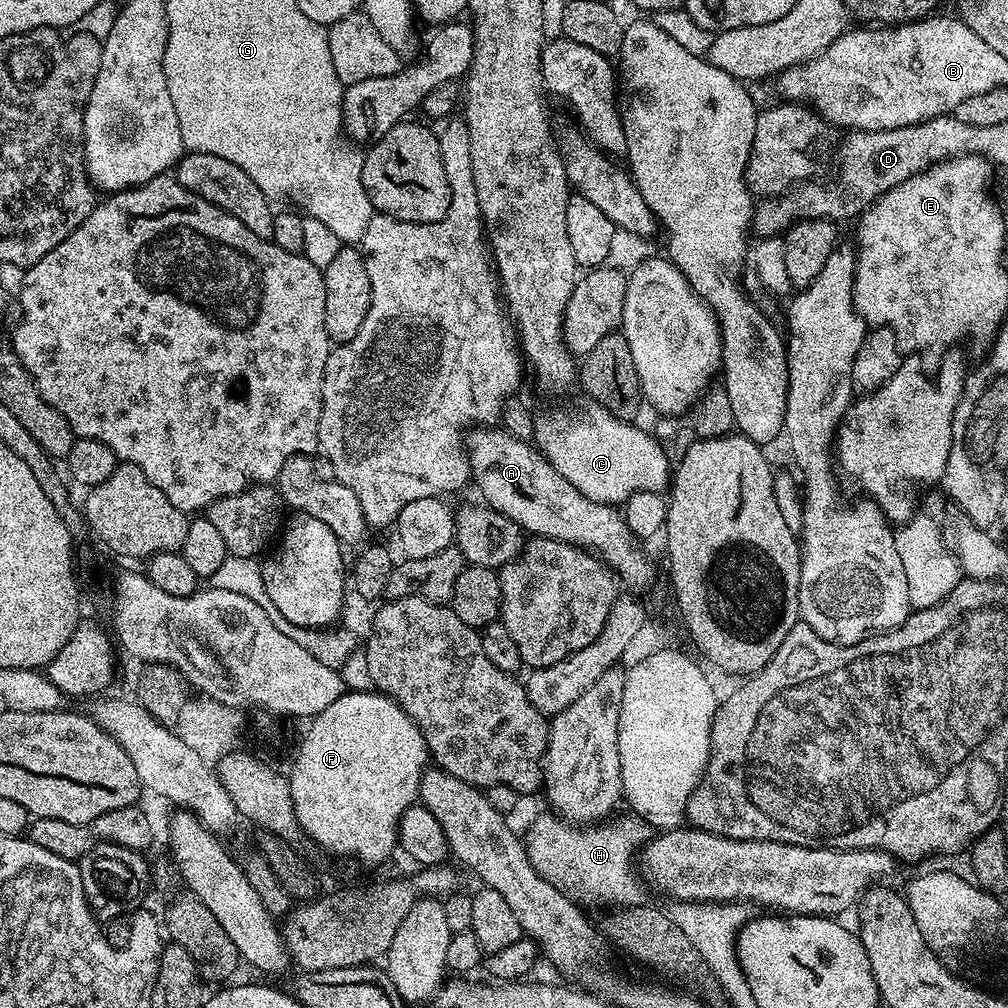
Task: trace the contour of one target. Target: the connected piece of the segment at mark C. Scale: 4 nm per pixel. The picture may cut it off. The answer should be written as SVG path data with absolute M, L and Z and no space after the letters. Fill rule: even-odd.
M587 401L578 414L566 414L562 418L537 419L534 426L534 442L556 470L579 493L599 504L623 505L634 493L663 493L670 484L671 463L665 448L647 429L642 430L635 423L620 420L608 410L593 401Z

